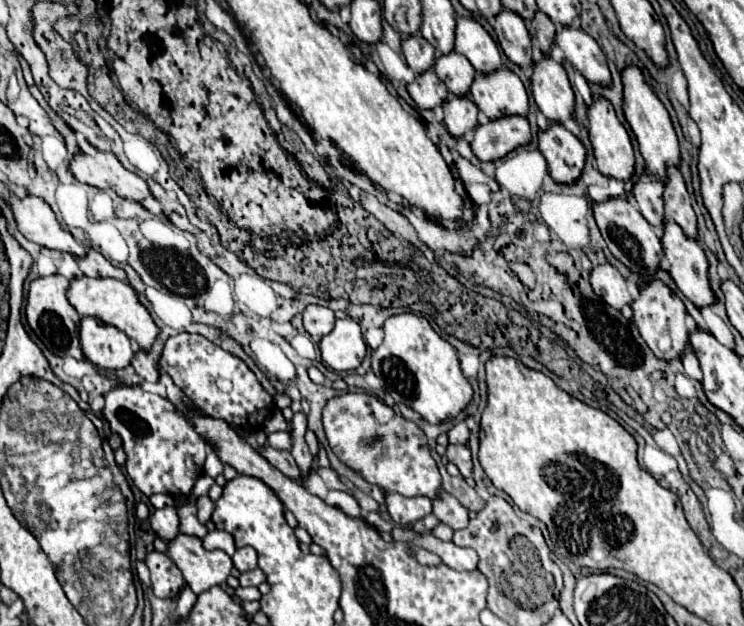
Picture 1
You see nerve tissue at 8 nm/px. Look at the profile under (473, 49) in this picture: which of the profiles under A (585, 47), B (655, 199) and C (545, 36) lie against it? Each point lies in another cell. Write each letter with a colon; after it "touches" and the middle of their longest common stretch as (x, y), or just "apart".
A: apart
B: apart
C: apart

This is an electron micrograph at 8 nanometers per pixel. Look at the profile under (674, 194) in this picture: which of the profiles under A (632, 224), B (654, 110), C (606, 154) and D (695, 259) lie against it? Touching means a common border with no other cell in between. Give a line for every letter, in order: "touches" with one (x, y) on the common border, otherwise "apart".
A: apart
B: touches (666, 173)
C: apart
D: touches (681, 230)

